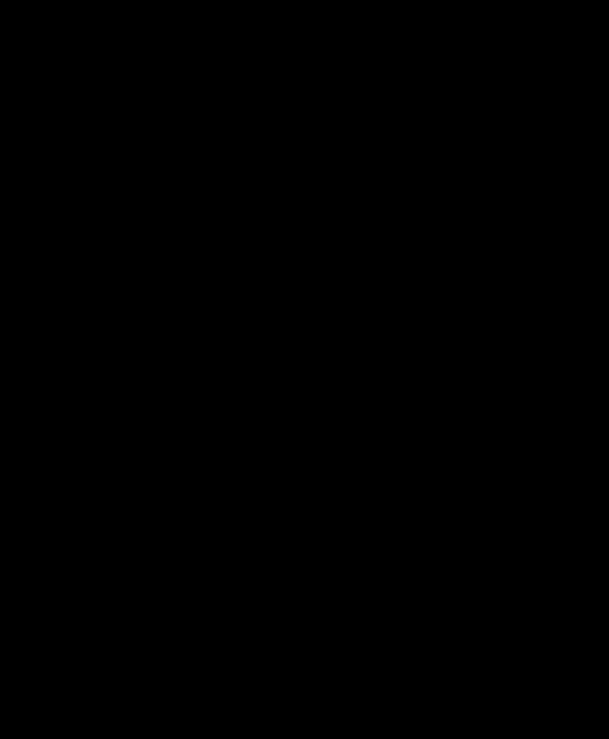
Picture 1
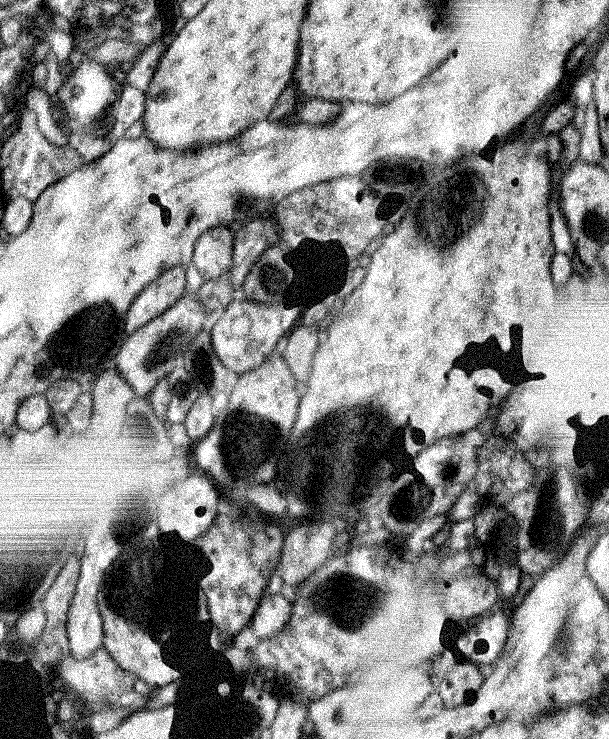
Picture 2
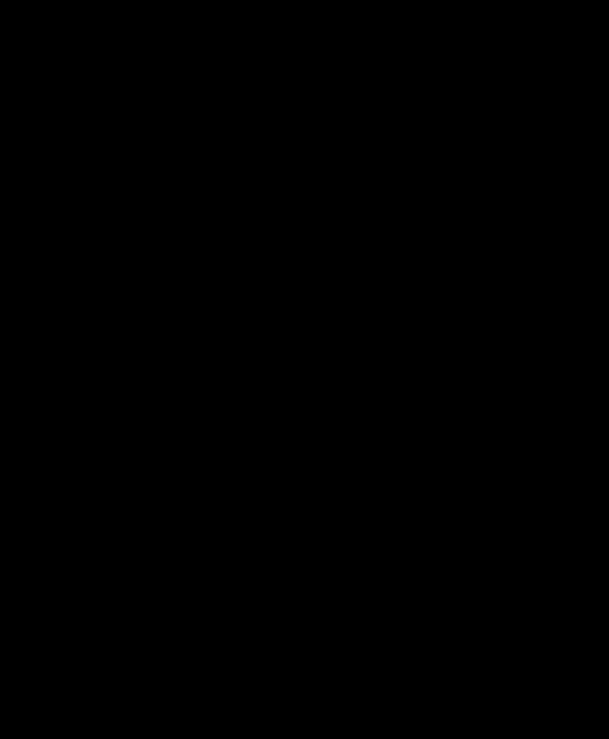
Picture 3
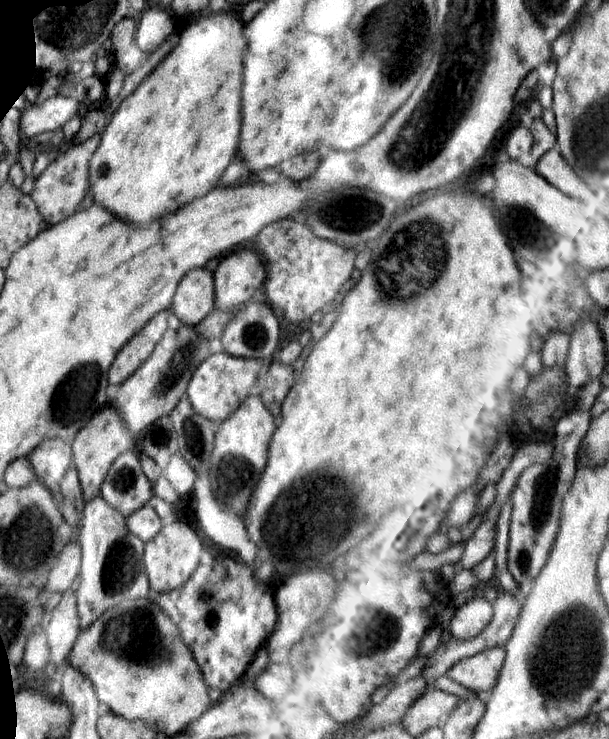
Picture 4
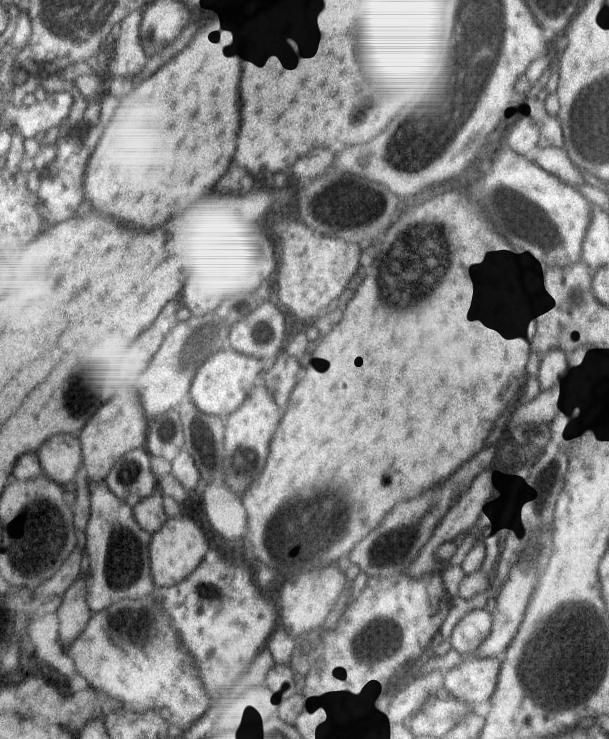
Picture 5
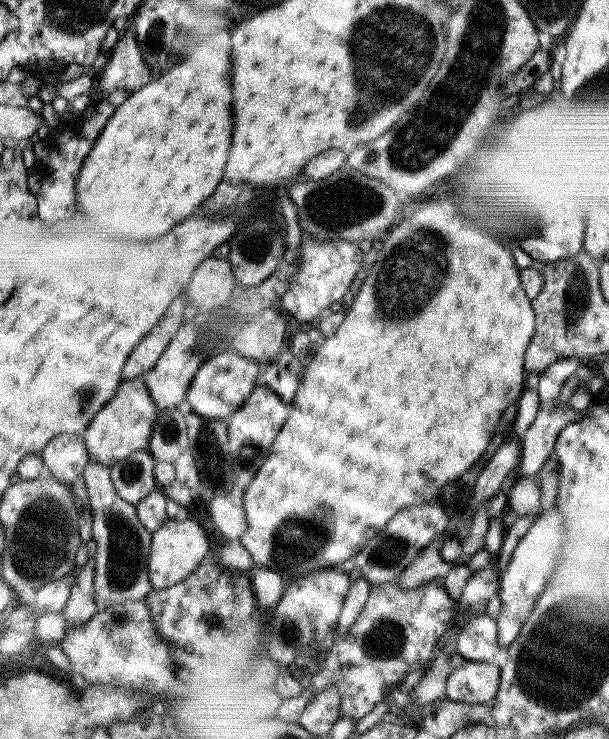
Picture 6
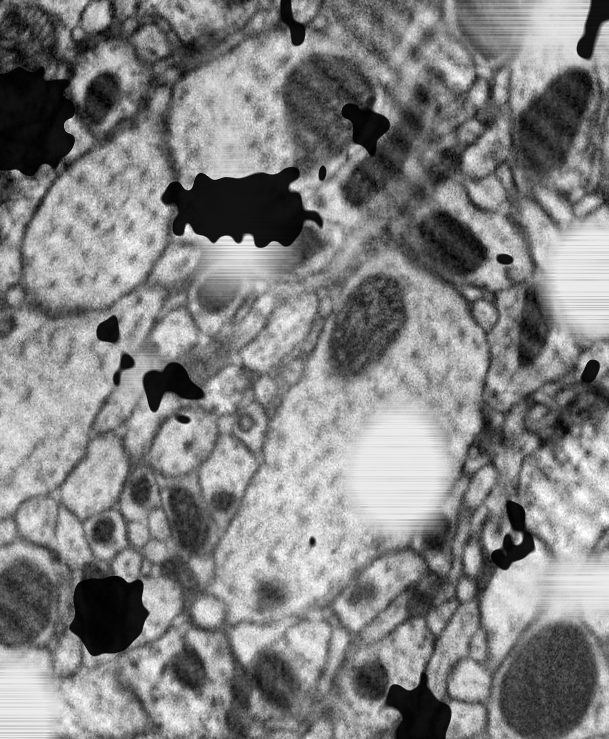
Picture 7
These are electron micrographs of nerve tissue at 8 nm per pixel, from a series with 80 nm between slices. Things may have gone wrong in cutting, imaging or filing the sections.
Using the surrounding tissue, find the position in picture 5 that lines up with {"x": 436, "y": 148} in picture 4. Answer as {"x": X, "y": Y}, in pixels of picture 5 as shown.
{"x": 440, "y": 142}

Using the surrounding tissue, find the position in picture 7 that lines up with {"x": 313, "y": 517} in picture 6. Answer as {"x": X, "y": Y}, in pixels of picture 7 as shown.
{"x": 286, "y": 563}

